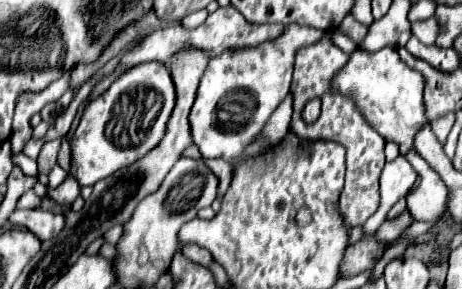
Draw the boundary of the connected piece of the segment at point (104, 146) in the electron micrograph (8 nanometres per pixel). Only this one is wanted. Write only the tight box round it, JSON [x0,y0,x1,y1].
[69,62,175,188]

